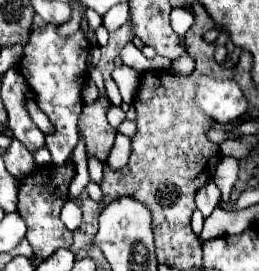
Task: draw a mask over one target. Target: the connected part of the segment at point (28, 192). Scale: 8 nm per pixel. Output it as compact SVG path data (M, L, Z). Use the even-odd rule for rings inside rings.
M71 155L63 165L43 165L37 167L25 179L21 179L17 213L29 227L27 241L31 245L43 245L41 249L59 249L63 245L73 245L73 233L59 219L61 207L69 201L69 183L73 175L75 175L75 161Z

